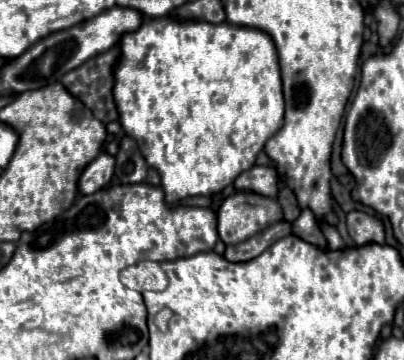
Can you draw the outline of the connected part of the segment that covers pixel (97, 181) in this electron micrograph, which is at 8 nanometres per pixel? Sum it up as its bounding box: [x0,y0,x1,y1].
[79,154,115,196]

